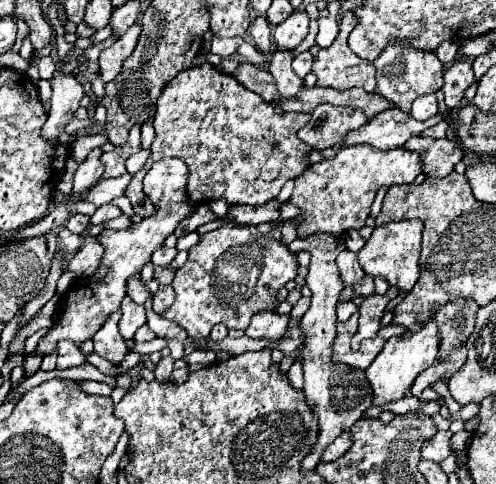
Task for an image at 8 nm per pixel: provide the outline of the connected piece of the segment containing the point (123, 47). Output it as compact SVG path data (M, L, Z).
M132 24L128 28L128 32L124 36L120 36L110 48L106 48L100 54L100 76L104 82L110 82L116 78L116 74L122 68L122 62L130 56L130 52L134 50L134 44L138 40L140 34L140 24Z

